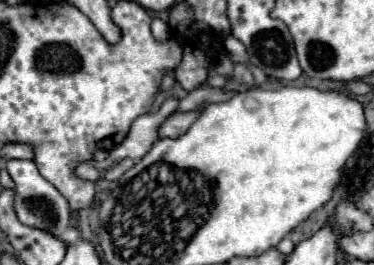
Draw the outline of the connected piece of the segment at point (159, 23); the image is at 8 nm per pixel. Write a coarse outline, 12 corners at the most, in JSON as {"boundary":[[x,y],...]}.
{"boundary":[[160,18],[152,20],[151,30],[160,42],[169,36],[168,24]]}

